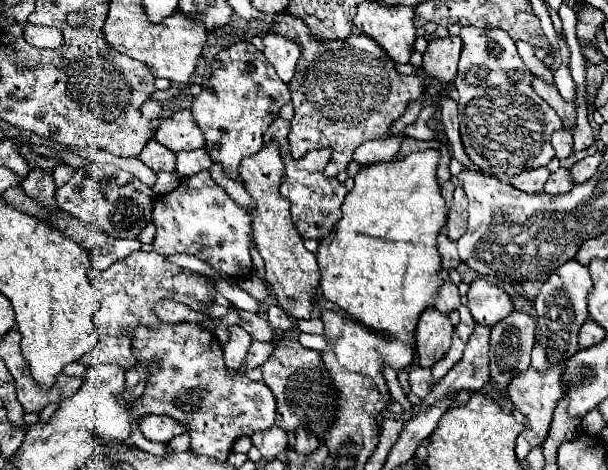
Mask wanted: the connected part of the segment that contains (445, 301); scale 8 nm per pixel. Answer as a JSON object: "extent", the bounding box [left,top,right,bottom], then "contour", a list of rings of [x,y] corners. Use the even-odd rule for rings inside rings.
{"extent":[435,269,461,313],"contour":[[[441,269],[441,277],[443,277],[443,285],[435,297],[435,307],[443,313],[449,313],[453,309],[459,309],[461,307],[461,295],[457,291],[457,285],[449,279],[449,273],[445,269]]]}

